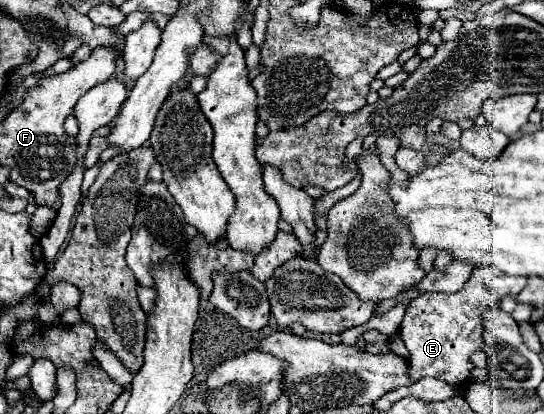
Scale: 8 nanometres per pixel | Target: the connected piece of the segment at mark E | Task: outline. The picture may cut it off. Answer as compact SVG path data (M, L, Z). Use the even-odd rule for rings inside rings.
M473 268L463 290L455 294L425 292L409 302L399 328L399 338L409 350L409 378L439 378L451 386L471 384L471 354L483 348L483 320L489 308L499 306L505 296L517 296L527 278L509 276L499 268Z

